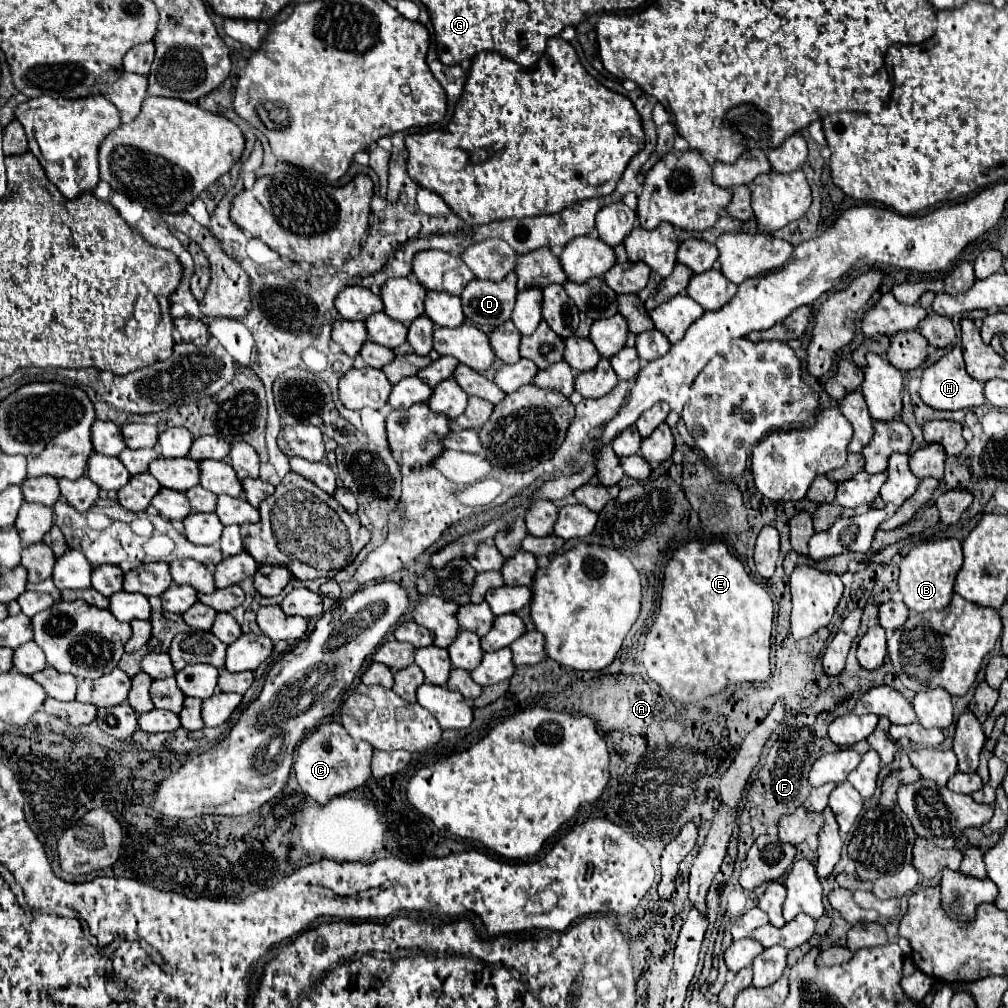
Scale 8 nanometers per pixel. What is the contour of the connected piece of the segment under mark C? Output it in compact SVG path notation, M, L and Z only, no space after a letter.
M331 721L323 723L301 741L293 769L303 793L313 797L317 803L325 805L329 803L329 799L361 787L371 777L371 759L373 747L369 743L355 743L355 739L345 731L341 723Z

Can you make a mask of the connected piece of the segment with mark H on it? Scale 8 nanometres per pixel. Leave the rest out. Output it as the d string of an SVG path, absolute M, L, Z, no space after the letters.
M955 345L955 349L951 349L941 361L937 361L933 367L929 367L929 369L923 373L919 395L921 395L921 399L923 399L929 407L941 409L941 411L971 409L971 407L979 407L979 405L985 403L983 383L975 381L975 379L965 371L963 351L961 351L959 345Z

